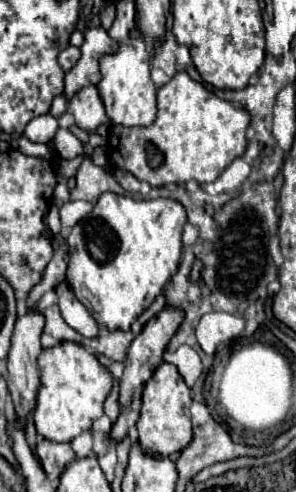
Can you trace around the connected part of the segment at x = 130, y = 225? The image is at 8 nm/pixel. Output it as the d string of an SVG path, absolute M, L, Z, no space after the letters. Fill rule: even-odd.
M102 193L94 205L94 213L76 223L68 237L70 263L66 281L70 283L78 301L90 311L90 315L110 331L128 331L138 315L150 307L150 303L162 293L166 281L178 271L182 253L182 227L186 223L186 209L174 199L150 199L136 201L132 197Z

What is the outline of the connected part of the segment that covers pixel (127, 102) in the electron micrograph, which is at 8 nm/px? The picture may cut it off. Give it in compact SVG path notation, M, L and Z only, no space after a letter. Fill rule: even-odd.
M130 37L126 43L120 43L114 53L100 57L102 81L98 83L100 97L106 105L110 119L126 127L146 127L156 117L156 85L150 79L150 53L142 37Z

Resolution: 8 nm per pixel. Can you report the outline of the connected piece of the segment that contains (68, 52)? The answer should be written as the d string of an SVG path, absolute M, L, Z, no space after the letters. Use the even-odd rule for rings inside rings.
M66 47L62 53L60 53L60 57L58 57L58 61L60 61L60 67L68 73L74 65L76 65L76 61L80 59L80 49L78 47Z

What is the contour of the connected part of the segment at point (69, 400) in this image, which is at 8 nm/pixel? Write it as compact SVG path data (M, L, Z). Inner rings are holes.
M62 341L56 347L44 349L38 357L42 383L38 391L38 405L34 411L34 425L40 435L50 441L68 443L82 431L88 431L96 419L102 417L102 405L112 389L112 373L82 345Z

